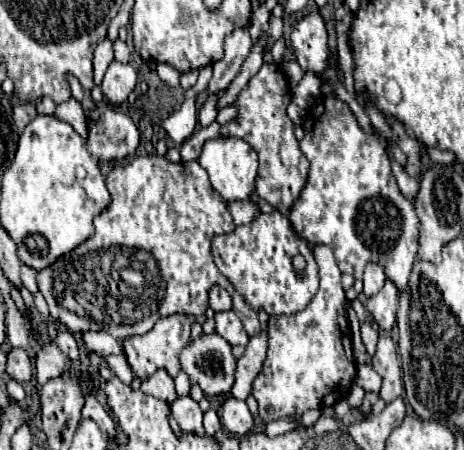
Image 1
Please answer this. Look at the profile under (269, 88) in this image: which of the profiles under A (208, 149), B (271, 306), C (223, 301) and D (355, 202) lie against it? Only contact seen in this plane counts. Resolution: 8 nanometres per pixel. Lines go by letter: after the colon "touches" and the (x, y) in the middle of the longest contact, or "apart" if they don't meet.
A: touches (253, 149)
B: touches (281, 212)
C: apart
D: touches (307, 175)

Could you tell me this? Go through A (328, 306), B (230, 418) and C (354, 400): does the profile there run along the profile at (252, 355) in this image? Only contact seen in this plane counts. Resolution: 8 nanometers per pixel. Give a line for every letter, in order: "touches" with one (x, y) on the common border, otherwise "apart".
A: touches (263, 361)
B: touches (237, 398)
C: apart

